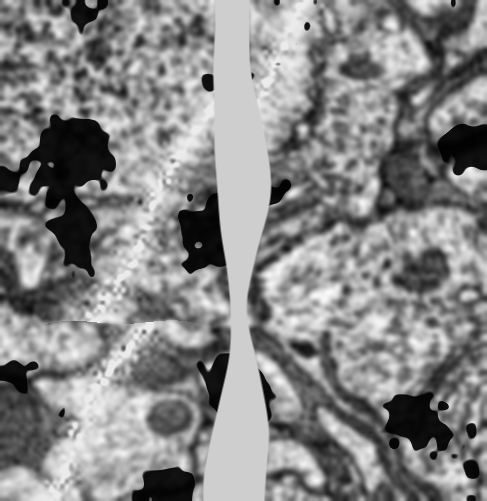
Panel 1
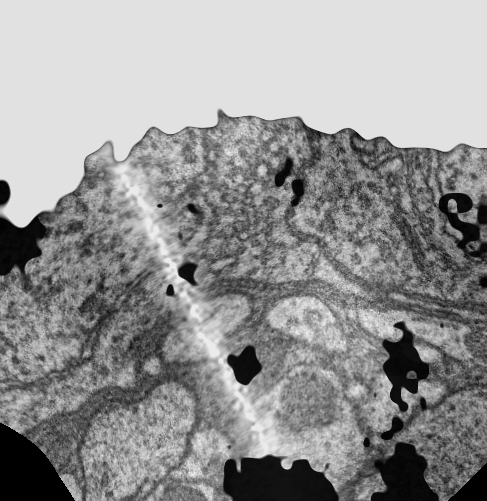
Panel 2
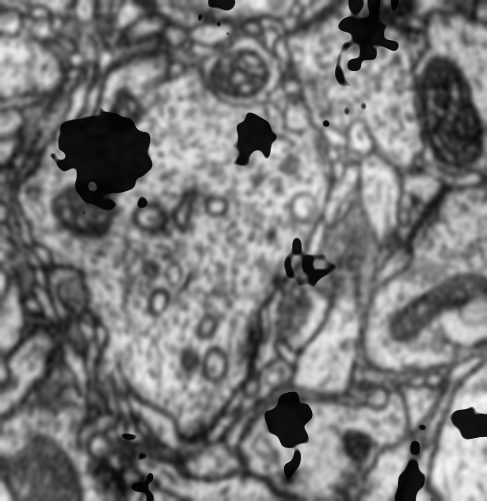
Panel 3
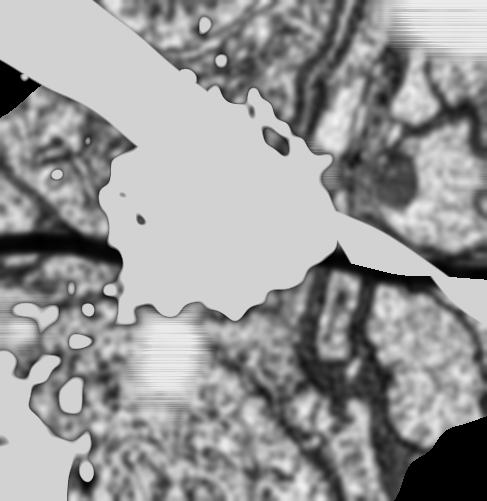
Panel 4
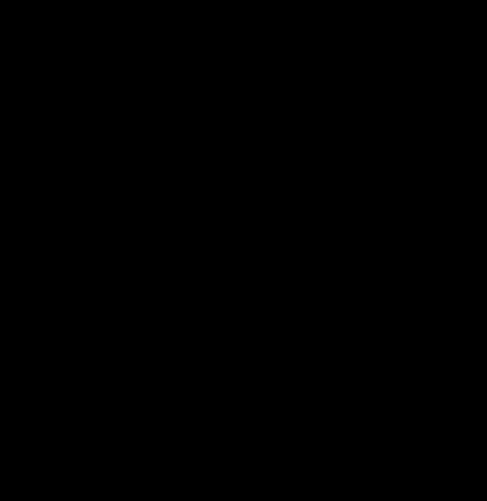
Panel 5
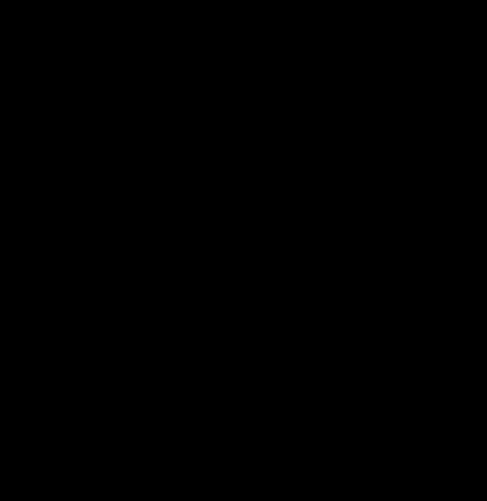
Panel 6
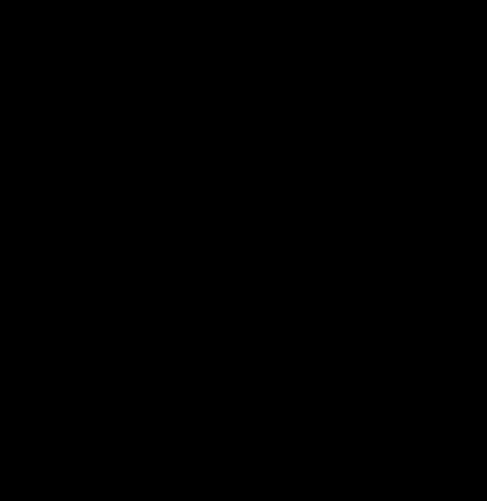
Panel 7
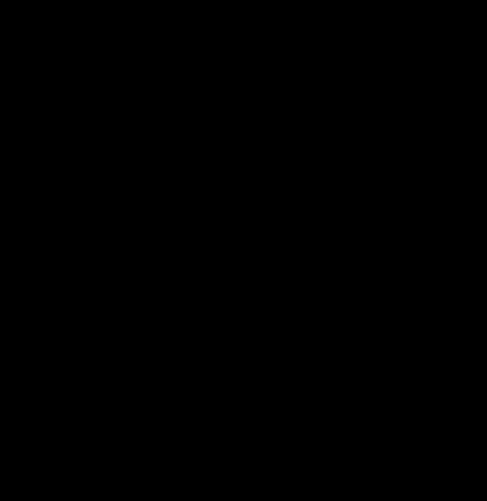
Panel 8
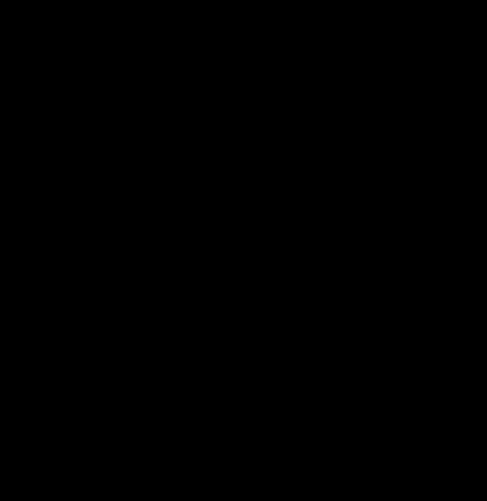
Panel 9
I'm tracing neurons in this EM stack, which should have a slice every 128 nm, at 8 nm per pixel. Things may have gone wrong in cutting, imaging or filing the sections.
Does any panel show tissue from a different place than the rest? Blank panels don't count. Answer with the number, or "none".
3

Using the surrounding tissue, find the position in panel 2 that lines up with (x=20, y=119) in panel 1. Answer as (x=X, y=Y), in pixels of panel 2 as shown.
(x=25, y=294)

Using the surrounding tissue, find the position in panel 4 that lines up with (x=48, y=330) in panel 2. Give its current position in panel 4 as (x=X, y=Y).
(x=284, y=476)

